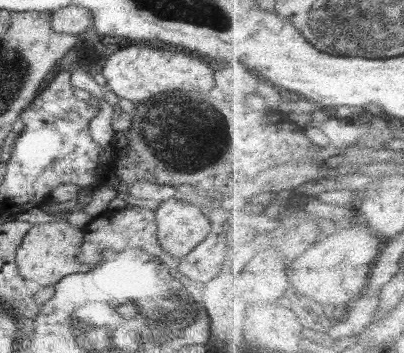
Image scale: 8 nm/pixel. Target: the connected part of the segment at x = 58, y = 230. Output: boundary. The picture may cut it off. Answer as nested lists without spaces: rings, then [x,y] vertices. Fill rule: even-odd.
[[[66,220],[34,224],[18,247],[16,261],[19,274],[25,279],[36,281],[44,287],[55,286],[63,277],[72,273],[86,272],[92,265],[77,260],[84,232],[71,226]]]

